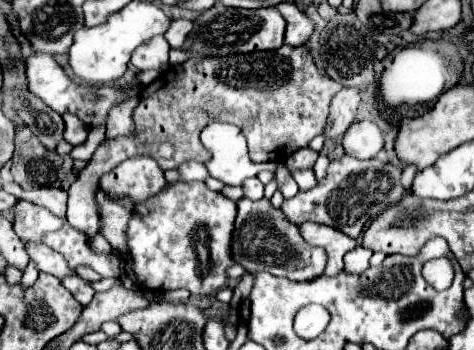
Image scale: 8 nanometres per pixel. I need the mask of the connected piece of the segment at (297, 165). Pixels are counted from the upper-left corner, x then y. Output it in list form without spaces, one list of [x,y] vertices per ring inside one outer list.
[[[303,148],[303,150],[297,150],[295,154],[289,156],[289,170],[295,172],[295,170],[305,170],[305,168],[313,168],[315,160],[317,160],[317,152],[309,150],[309,148]]]

